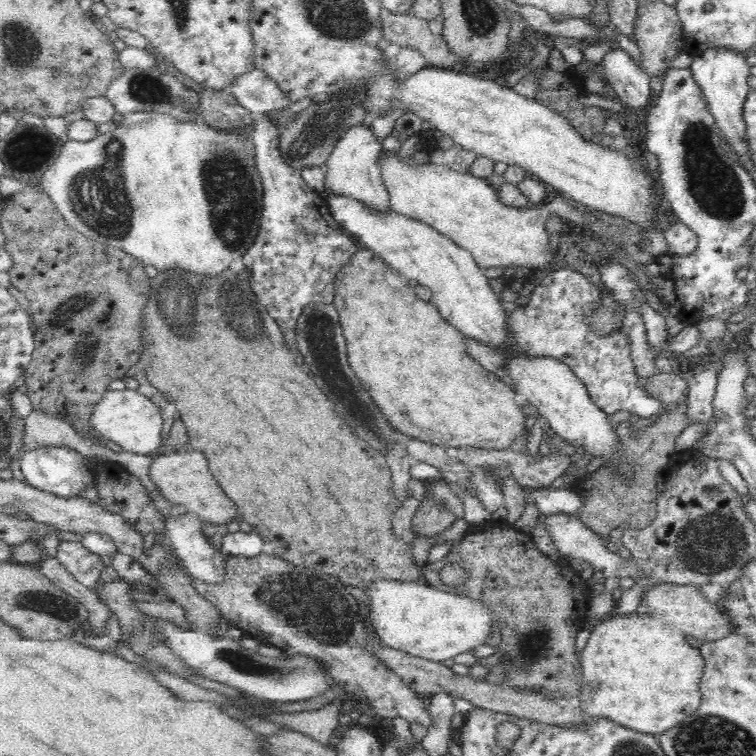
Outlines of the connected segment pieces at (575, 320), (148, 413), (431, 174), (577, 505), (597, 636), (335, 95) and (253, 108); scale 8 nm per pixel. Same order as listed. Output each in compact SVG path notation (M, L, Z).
M562 268L551 271L532 292L530 302L524 307L517 307L509 314L508 327L510 327L510 330L513 330L514 334L510 350L506 350L506 352L501 352L500 350L500 352L496 353L493 348L489 348L485 344L479 344L479 342L475 342L471 338L466 338L466 341L468 341L468 351L470 351L474 359L478 359L478 362L486 367L486 370L500 375L500 379L507 382L512 388L513 384L511 384L510 378L507 378L505 372L503 372L503 364L508 353L515 353L516 351L519 353L522 351L522 353L530 353L530 355L554 355L554 357L562 359L562 362L572 367L578 378L586 383L589 396L594 403L607 415L620 412L620 410L626 410L630 414L638 414L639 418L648 420L648 418L656 416L658 412L662 412L665 404L658 399L653 399L638 382L638 375L629 351L628 337L621 330L612 332L607 337L598 336L591 332L585 323L585 318L589 317L601 305L601 294L601 288L595 286L586 278L586 275L580 274L578 271Z
M108 389L95 404L89 416L89 422L90 427L96 431L98 436L102 436L106 441L115 442L126 452L154 456L159 453L159 438L163 433L163 416L156 403L138 389Z
M418 135L401 138L401 143L399 152L395 155L385 153L380 158L379 164L386 189L391 197L393 212L402 217L410 217L451 238L459 247L470 251L483 270L520 266L529 272L540 272L540 270L550 270L564 260L562 250L552 248L550 244L547 221L552 214L560 216L567 227L586 227L598 233L602 231L606 237L612 236L616 245L622 247L622 253L626 252L626 246L630 243L628 233L617 226L603 223L562 194L548 204L533 205L530 208L507 206L486 179L429 163L425 165L405 163L403 159L412 159L421 148Z
M524 487L526 502L532 502L541 514L576 515L584 508L584 500L572 489L557 489L551 487Z
M662 582L648 590L641 603L644 606L642 613L635 611L630 614L616 614L616 609L601 624L594 626L581 652L582 684L576 704L587 716L612 719L622 726L656 735L674 728L684 718L694 714L702 700L699 685L707 663L701 651L688 644L687 635L696 638L704 645L736 634L736 628L733 626L733 620L722 609L722 605L708 601L706 594L698 590L696 585L679 586Z
M360 83L355 88L346 87L314 100L314 103L307 110L294 115L282 126L280 134L279 150L285 162L300 170L306 167L323 166L336 148L340 138L348 130L352 130L354 126L362 126L367 122L367 91L369 88L366 88L366 83Z
M254 69L240 76L229 92L249 112L286 110L293 105L292 99L282 91L276 81L262 69Z

